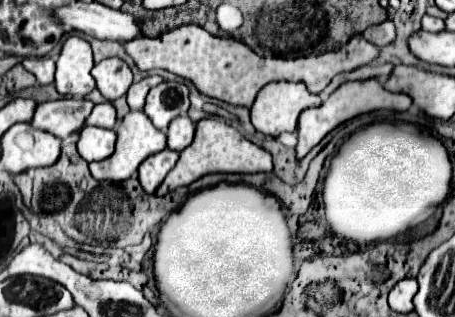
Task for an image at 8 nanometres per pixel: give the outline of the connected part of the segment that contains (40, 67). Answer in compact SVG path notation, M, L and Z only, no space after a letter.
M38 57L38 59L24 59L22 65L36 75L40 85L50 85L54 81L54 61L50 57Z

